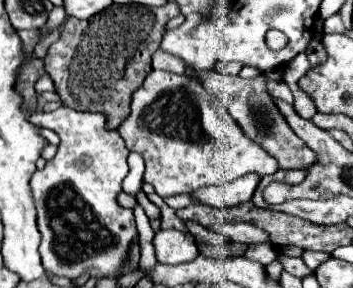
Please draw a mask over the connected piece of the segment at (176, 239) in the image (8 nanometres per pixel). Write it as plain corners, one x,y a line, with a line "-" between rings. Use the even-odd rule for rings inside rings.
161,229
155,235
153,245
157,247
157,261
167,265
189,263
199,255
199,251
195,249
193,237
175,229

